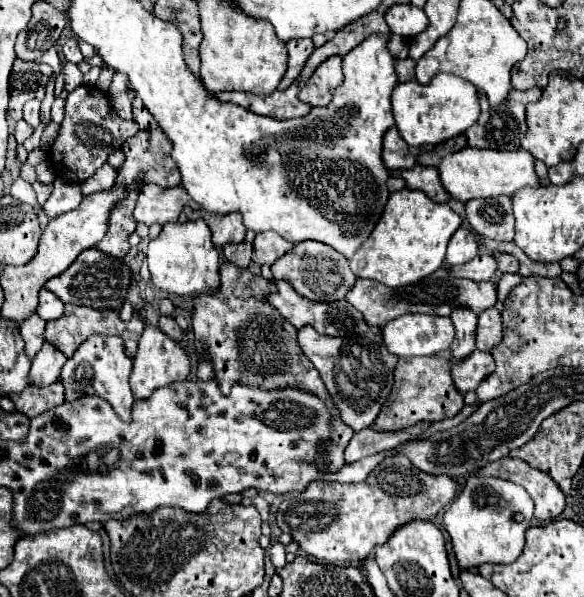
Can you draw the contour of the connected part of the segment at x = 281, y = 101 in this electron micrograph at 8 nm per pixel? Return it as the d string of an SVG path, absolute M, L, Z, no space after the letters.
M298 81L290 85L286 91L274 91L268 97L260 95L250 95L250 93L240 93L240 91L230 91L230 93L218 93L214 95L220 101L228 101L234 105L240 105L252 113L258 115L268 115L276 119L290 119L290 117L302 117L310 111L310 107L302 101L298 101Z

